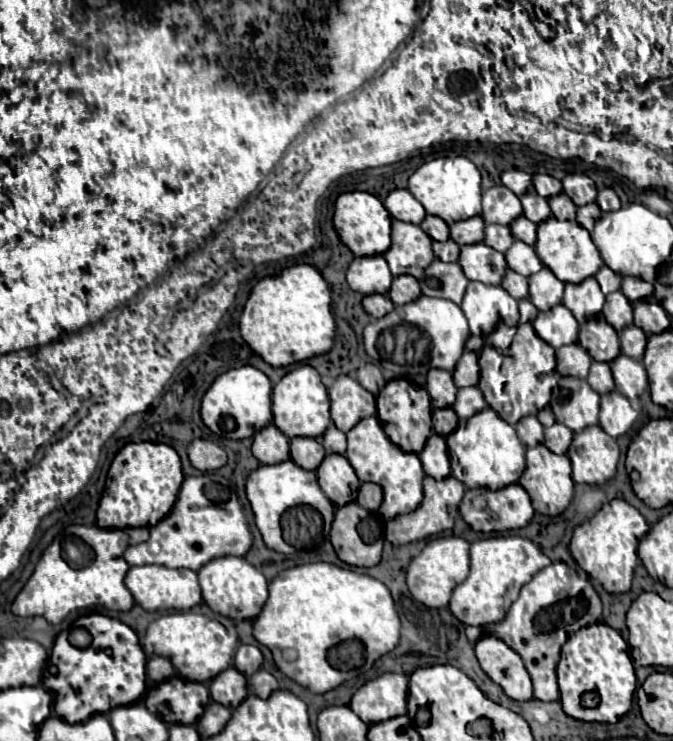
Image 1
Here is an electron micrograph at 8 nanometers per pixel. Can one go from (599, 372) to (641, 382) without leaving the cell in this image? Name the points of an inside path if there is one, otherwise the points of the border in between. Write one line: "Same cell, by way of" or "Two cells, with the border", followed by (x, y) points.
Two cells, with the border (610, 363), (613, 378), (615, 381), (615, 390)

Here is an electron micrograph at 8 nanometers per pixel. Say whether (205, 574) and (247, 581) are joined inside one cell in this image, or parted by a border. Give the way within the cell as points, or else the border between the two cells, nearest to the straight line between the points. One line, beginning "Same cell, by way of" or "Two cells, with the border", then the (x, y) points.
Same cell, by way of (218, 570), (241, 578)

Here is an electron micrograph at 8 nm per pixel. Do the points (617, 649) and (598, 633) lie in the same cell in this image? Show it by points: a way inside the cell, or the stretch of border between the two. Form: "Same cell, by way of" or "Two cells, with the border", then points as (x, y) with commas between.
Same cell, by way of (602, 648)

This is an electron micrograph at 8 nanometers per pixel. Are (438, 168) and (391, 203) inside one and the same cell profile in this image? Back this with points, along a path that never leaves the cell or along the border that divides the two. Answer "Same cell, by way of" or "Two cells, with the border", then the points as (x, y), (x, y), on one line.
Two cells, with the border (405, 186), (422, 203), (422, 207), (427, 211), (427, 214)

